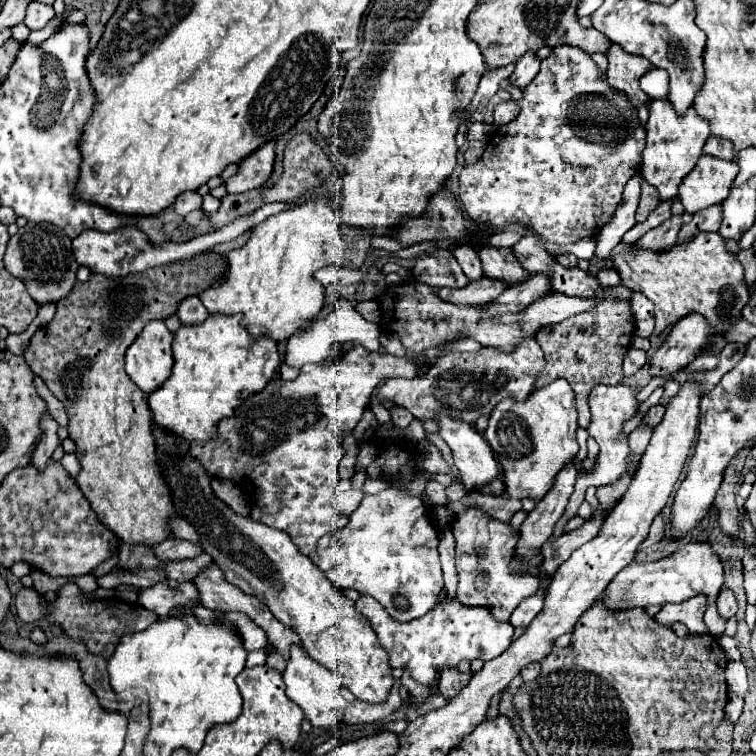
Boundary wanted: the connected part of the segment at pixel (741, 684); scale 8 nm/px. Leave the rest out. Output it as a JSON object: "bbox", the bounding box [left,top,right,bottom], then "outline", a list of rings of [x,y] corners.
{"bbox":[725,661,747,697],"outline":[[[741,661],[729,663],[727,671],[725,671],[725,677],[727,677],[729,691],[743,697],[745,691],[747,691],[747,669],[745,669],[745,665]]]}

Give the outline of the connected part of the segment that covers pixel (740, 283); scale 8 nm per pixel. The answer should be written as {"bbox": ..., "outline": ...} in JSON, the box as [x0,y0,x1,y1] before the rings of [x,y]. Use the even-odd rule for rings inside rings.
{"bbox":[613,233,749,355],"outline":[[[699,233],[689,243],[675,245],[663,253],[629,247],[627,251],[619,253],[613,263],[623,279],[623,285],[627,285],[631,291],[647,295],[655,303],[653,335],[661,335],[689,313],[699,313],[709,321],[715,355],[721,351],[719,341],[729,333],[733,323],[741,319],[741,309],[749,301],[743,265],[737,261],[735,253],[725,247],[719,233]]]}

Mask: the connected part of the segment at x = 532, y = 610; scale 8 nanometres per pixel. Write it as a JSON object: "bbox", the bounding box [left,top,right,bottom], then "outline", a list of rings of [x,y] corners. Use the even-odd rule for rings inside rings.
{"bbox":[509,591,545,629],"outline":[[[537,591],[537,595],[531,595],[529,599],[523,599],[517,609],[513,611],[509,623],[513,627],[523,627],[527,629],[529,623],[535,619],[535,615],[539,615],[543,611],[543,599],[545,599],[545,591]]]}

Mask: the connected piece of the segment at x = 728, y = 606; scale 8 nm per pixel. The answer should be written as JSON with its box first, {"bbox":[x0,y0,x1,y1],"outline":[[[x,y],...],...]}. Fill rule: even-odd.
{"bbox":[717,589,737,619],"outline":[[[723,589],[719,593],[719,597],[717,597],[717,609],[719,609],[719,615],[723,619],[731,619],[735,615],[737,603],[735,603],[735,597],[733,597],[733,593],[729,589]]]}

